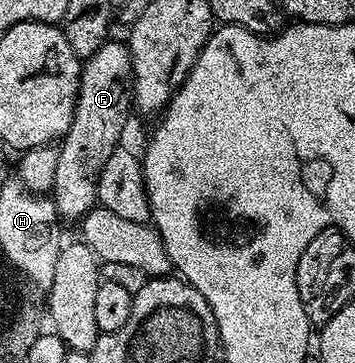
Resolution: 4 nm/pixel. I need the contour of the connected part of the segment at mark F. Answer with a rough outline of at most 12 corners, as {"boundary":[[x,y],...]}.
{"boundary":[[125,42],[82,63],[58,147],[54,204],[81,220],[123,142],[134,66]]}

